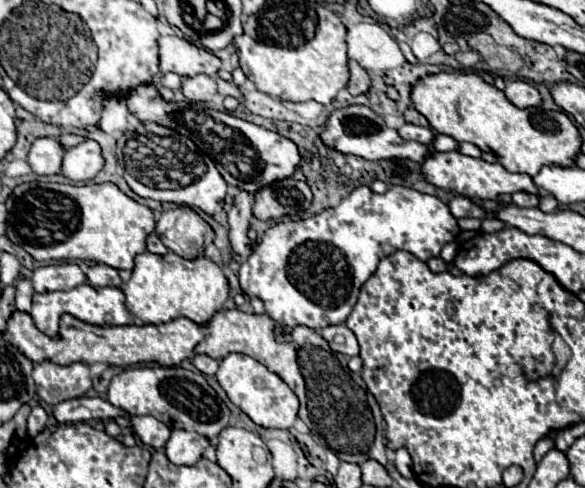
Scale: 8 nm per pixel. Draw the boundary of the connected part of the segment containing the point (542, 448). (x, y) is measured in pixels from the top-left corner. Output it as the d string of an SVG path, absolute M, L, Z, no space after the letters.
M543 438L543 440L539 440L537 442L537 446L535 446L535 460L539 462L551 448L555 448L555 438Z

